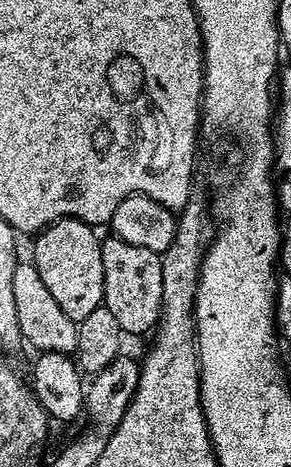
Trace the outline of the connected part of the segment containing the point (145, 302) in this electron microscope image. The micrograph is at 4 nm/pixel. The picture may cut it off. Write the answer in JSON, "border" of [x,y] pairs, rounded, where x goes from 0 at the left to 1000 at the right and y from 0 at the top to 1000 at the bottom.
{"border":[[[385,505],[364,507],[347,522],[354,561],[354,653],[378,664],[388,692],[405,709],[443,715],[498,715],[536,700],[553,677],[560,642],[560,582],[553,555],[505,531],[436,522]]]}

